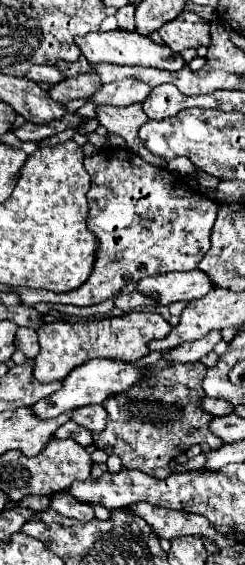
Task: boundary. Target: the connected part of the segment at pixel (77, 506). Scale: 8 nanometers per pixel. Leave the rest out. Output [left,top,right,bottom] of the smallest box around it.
[50,492,94,521]

